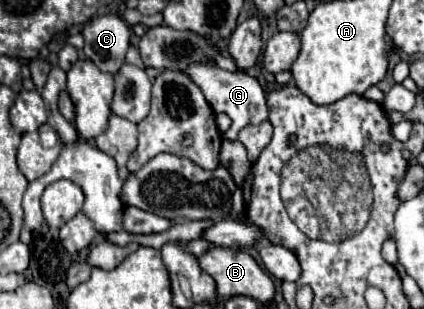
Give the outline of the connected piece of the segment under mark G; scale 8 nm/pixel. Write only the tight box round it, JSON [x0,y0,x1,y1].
[187,64,269,138]

